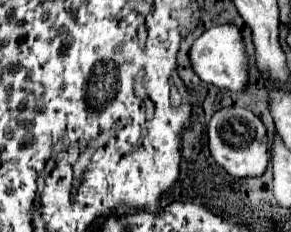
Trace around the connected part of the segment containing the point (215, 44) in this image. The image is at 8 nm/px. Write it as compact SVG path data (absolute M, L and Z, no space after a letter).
M216 25L216 27L210 27L206 33L202 33L190 49L190 61L192 61L196 75L202 81L216 85L220 89L238 93L238 91L246 91L246 87L250 83L244 35L236 25Z

